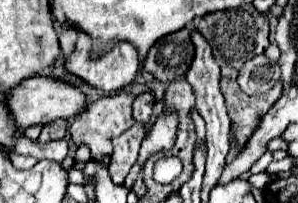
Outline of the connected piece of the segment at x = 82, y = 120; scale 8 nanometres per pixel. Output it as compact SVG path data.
M119 91L119 93L113 93L113 95L107 95L107 97L99 97L97 101L89 103L87 109L83 113L79 113L71 125L69 125L69 131L71 131L71 139L81 145L81 143L87 143L91 147L91 151L95 151L95 159L99 159L101 155L109 155L113 151L111 147L111 139L119 137L129 125L133 125L133 115L131 115L131 103L133 103L133 97L131 93L125 93L125 91Z

